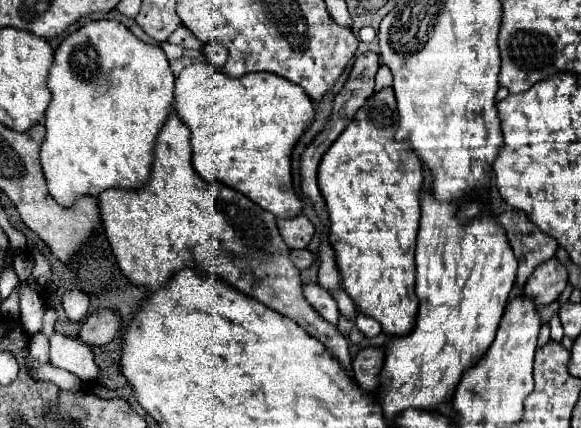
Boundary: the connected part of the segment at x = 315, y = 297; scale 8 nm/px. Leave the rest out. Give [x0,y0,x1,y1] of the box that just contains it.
[302,282,338,324]

